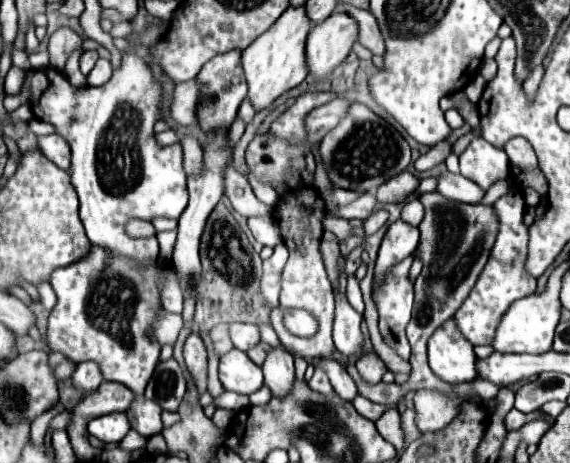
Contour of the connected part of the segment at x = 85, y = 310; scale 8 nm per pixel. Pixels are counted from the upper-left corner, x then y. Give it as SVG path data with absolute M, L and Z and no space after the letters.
M96 244L78 262L54 270L50 284L58 302L48 318L46 342L50 352L60 352L74 364L92 360L100 366L104 380L120 382L134 390L136 396L144 394L160 360L160 346L150 330L162 308L158 278L164 272L176 274L170 262L158 264L158 260L150 260L144 270L142 262L116 256Z

